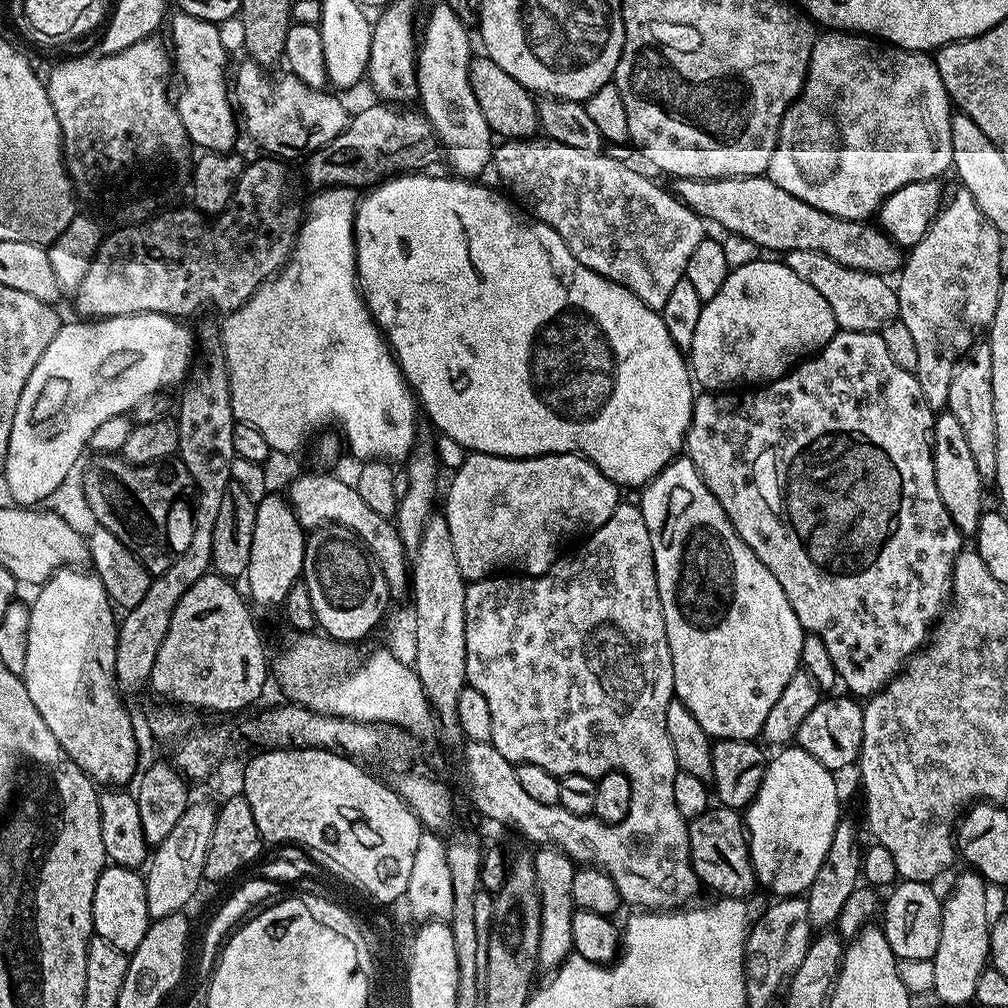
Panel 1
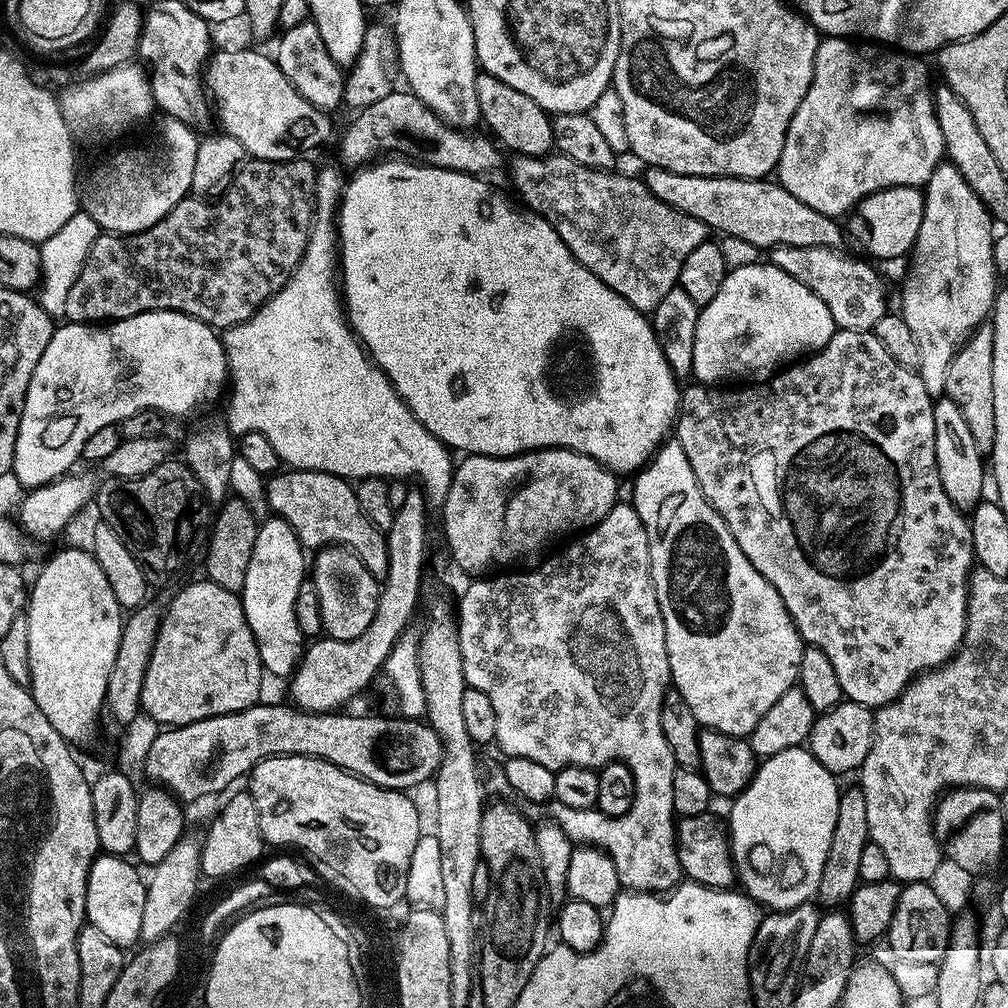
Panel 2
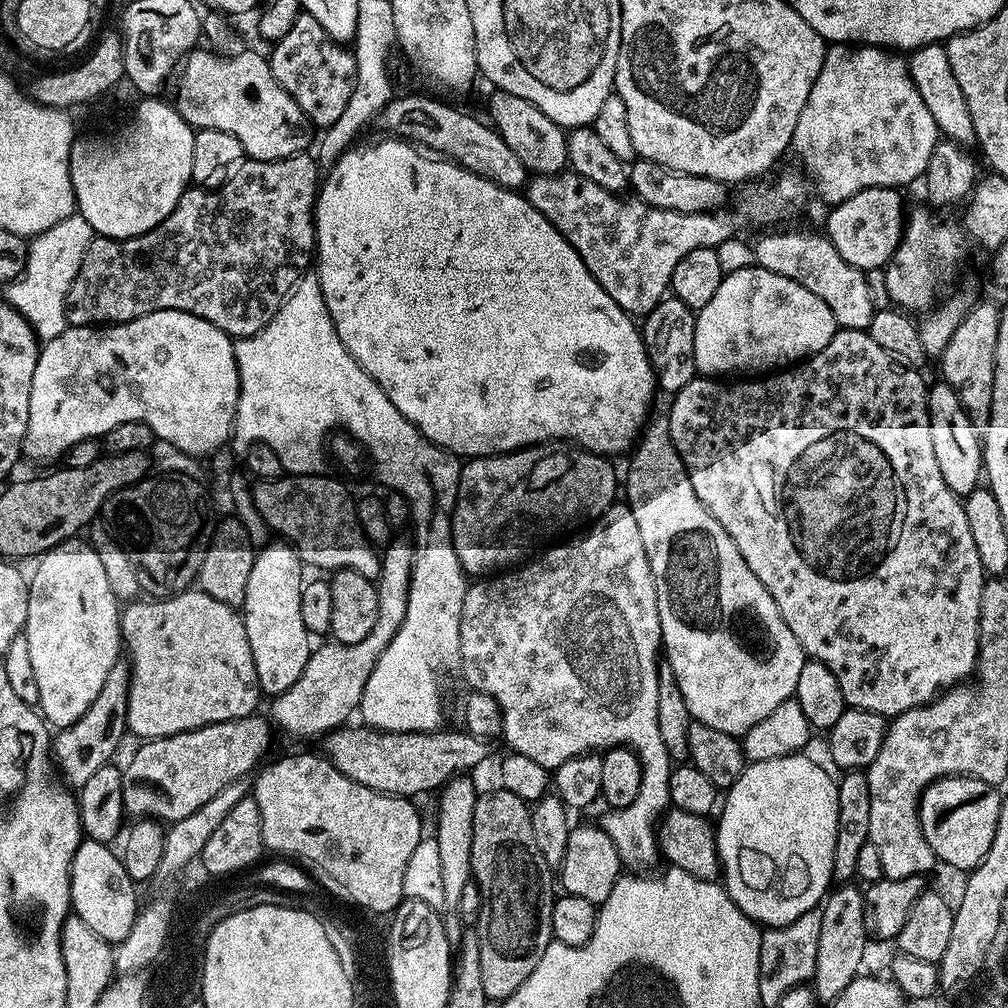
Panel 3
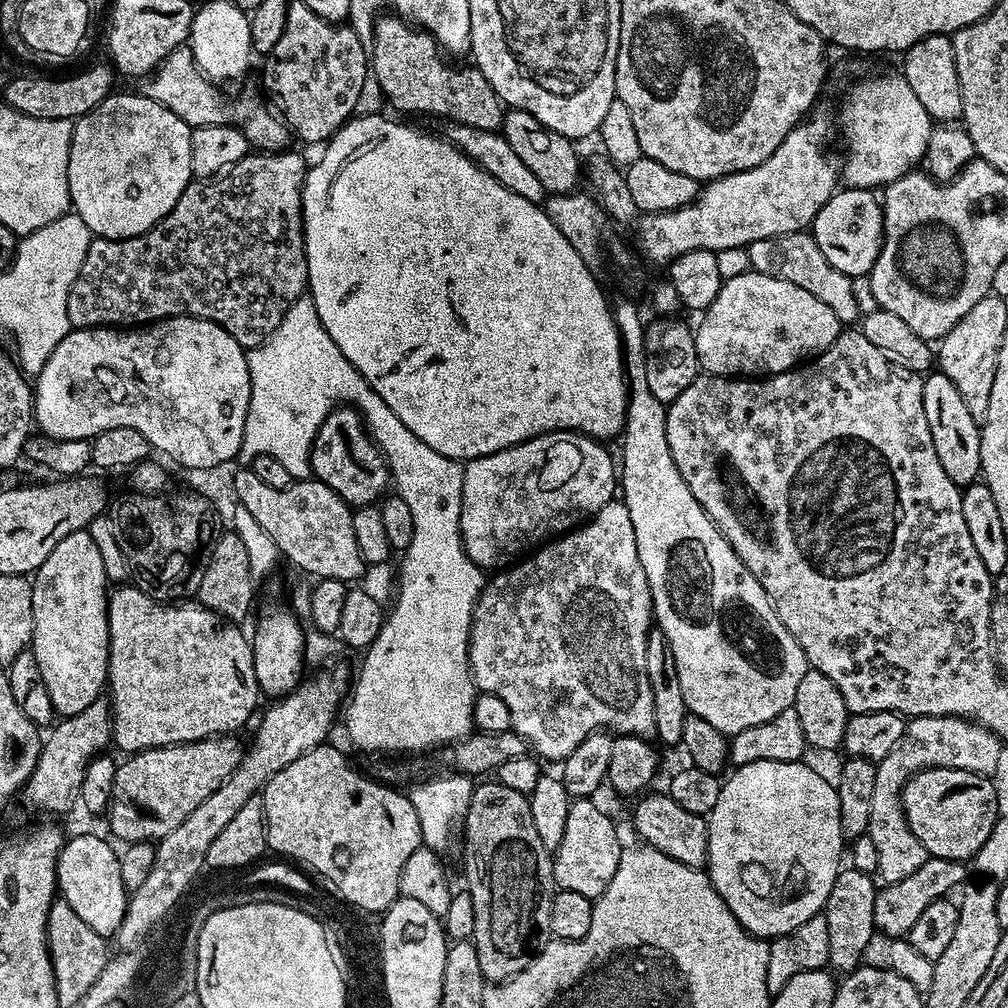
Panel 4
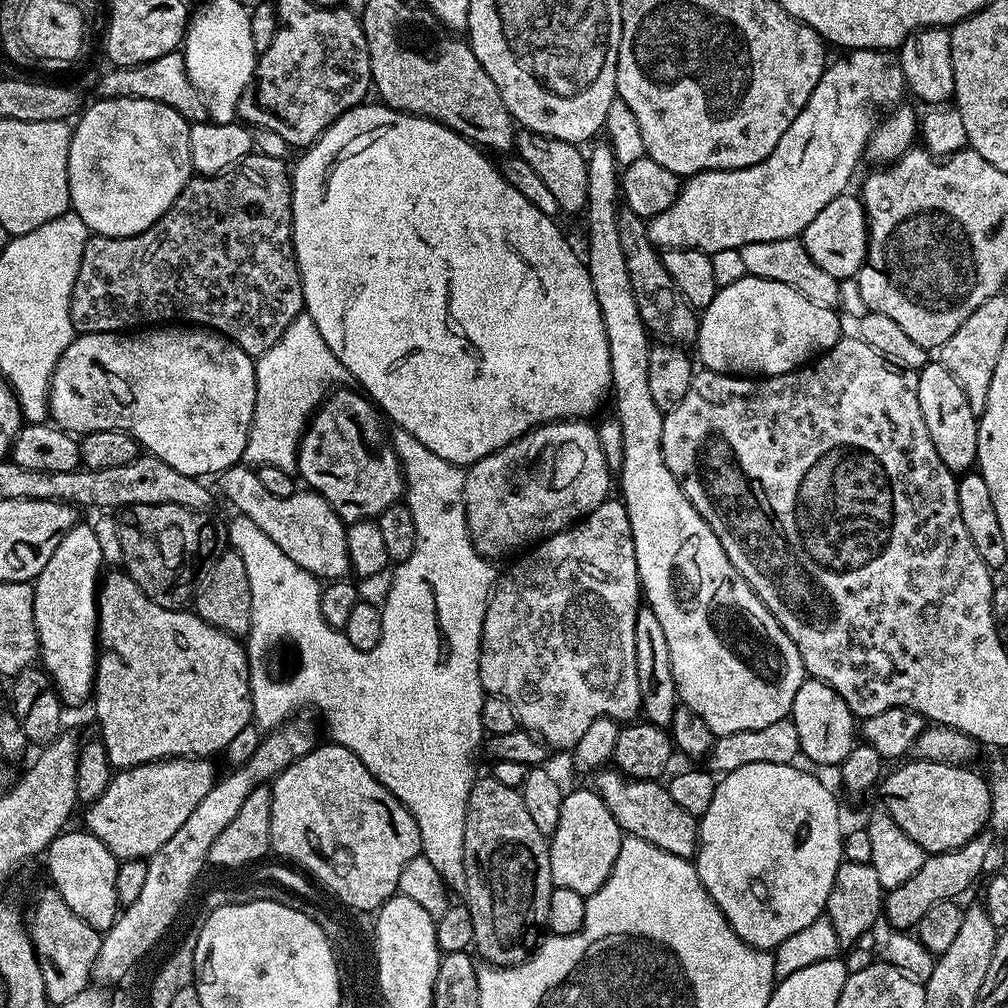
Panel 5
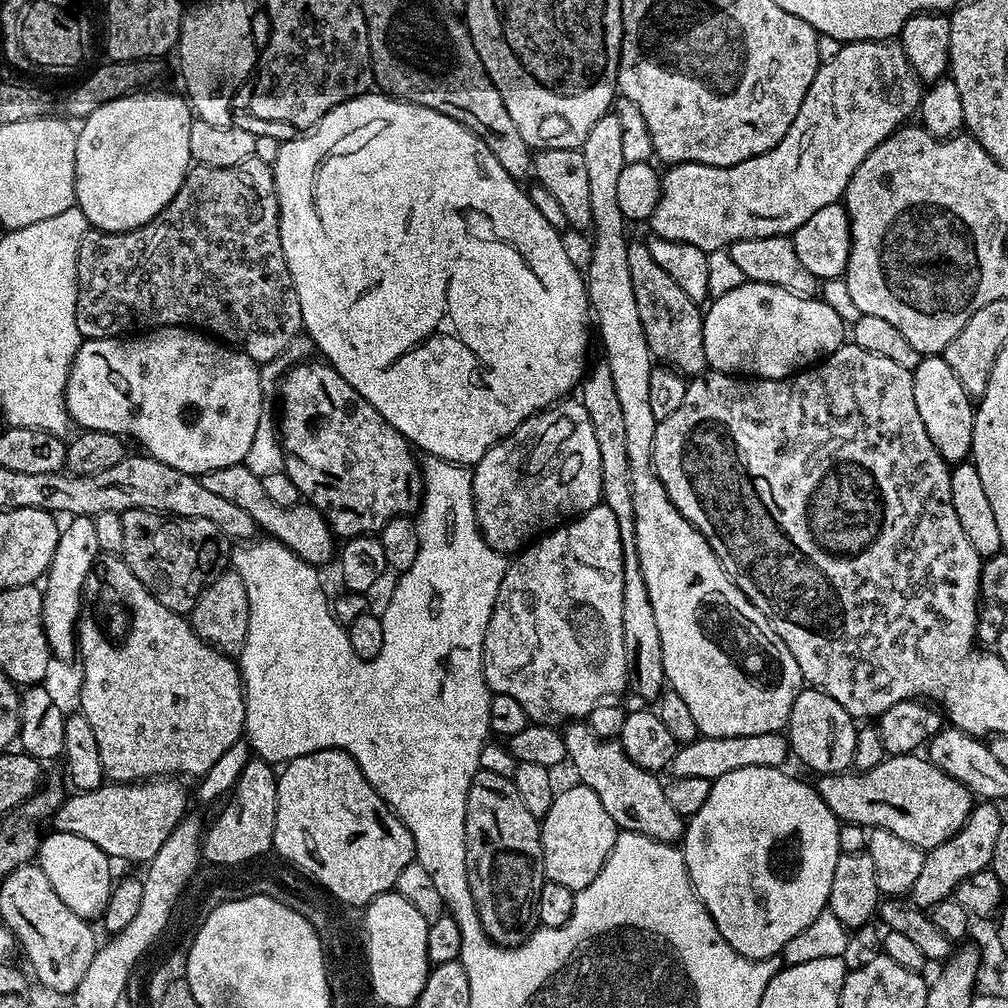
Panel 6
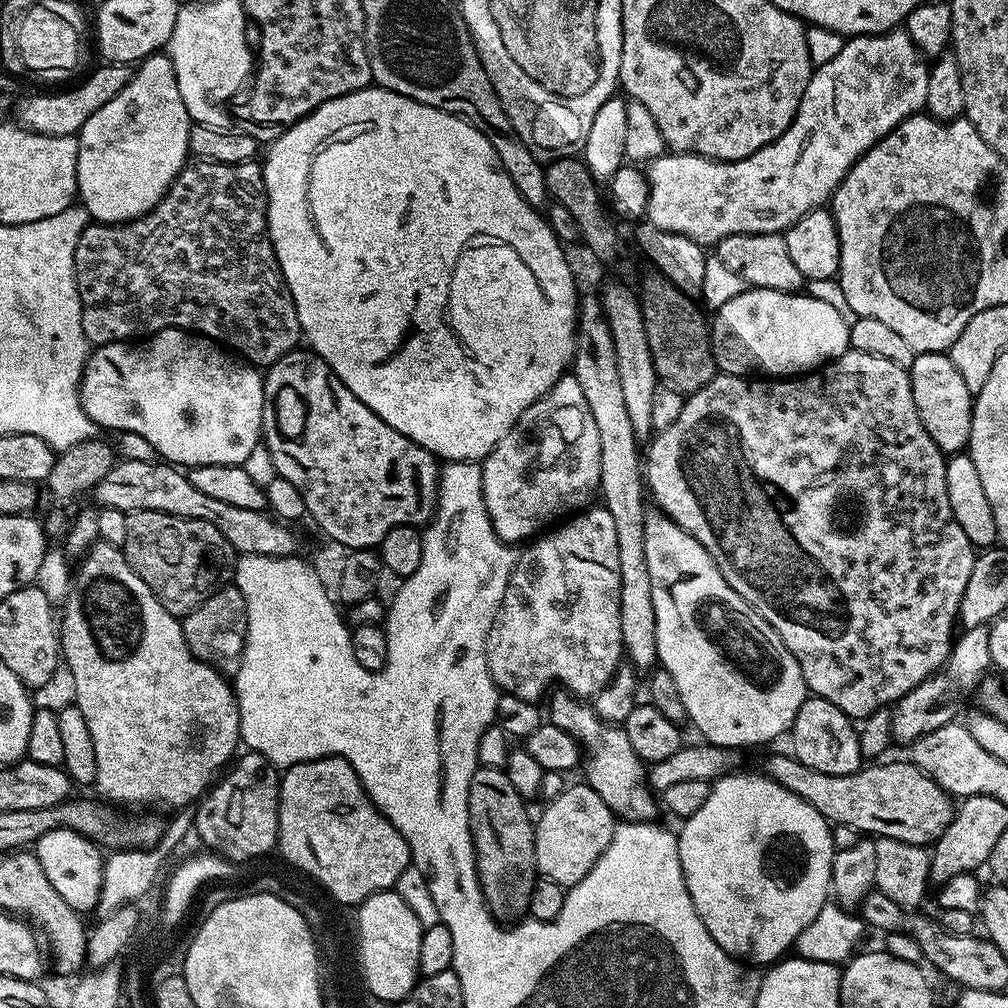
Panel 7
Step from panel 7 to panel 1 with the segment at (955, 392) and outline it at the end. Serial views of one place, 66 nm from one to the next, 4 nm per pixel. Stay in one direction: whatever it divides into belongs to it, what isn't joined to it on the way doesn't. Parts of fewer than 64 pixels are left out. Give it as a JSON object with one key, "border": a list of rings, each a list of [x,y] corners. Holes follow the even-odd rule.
{"border":[[[941,411],[936,416],[936,427],[932,430],[932,453],[942,506],[946,506],[954,526],[958,526],[961,534],[976,533],[979,530],[980,515],[986,511],[984,504],[986,484],[978,474],[978,466],[974,466],[974,457],[970,455],[966,434],[962,426],[958,426],[958,418],[954,418],[954,414],[950,411]]]}

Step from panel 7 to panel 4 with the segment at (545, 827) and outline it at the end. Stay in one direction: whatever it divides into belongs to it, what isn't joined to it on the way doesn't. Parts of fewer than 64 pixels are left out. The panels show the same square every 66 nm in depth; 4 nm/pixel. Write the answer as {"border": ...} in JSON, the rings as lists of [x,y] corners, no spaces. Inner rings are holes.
{"border":[[[592,798],[573,799],[570,814],[566,814],[566,831],[562,834],[562,842],[552,856],[552,873],[557,889],[574,891],[593,902],[604,893],[606,886],[610,886],[610,878],[614,878],[618,870],[622,851],[615,822],[596,802]]]}

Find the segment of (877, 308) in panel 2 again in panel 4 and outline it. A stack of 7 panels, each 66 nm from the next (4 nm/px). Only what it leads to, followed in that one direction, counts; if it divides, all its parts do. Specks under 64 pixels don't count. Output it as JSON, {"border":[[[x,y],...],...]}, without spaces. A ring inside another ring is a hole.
{"border":[[[811,231],[791,232],[774,238],[758,238],[747,246],[750,258],[750,269],[761,272],[770,278],[782,278],[782,282],[794,282],[794,286],[802,286],[802,290],[810,290],[818,302],[826,302],[830,310],[839,318],[841,325],[848,326],[861,315],[858,302],[854,298],[853,277],[842,274],[842,270],[834,270],[830,262],[818,250],[818,242],[814,242]]]}

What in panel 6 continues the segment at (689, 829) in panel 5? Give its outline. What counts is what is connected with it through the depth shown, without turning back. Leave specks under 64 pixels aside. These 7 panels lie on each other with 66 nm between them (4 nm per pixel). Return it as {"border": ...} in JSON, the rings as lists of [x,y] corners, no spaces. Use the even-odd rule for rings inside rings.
{"border":[[[569,722],[563,725],[561,736],[567,750],[567,759],[572,762],[576,771],[575,779],[585,784],[598,799],[606,814],[614,818],[617,829],[626,832],[637,832],[649,836],[663,844],[675,845],[683,841],[686,827],[685,817],[670,806],[670,798],[666,798],[666,787],[660,784],[661,777],[654,772],[642,770],[642,766],[634,766],[630,758],[626,758],[626,750],[616,740],[603,740],[594,730],[590,730],[587,722]]]}

